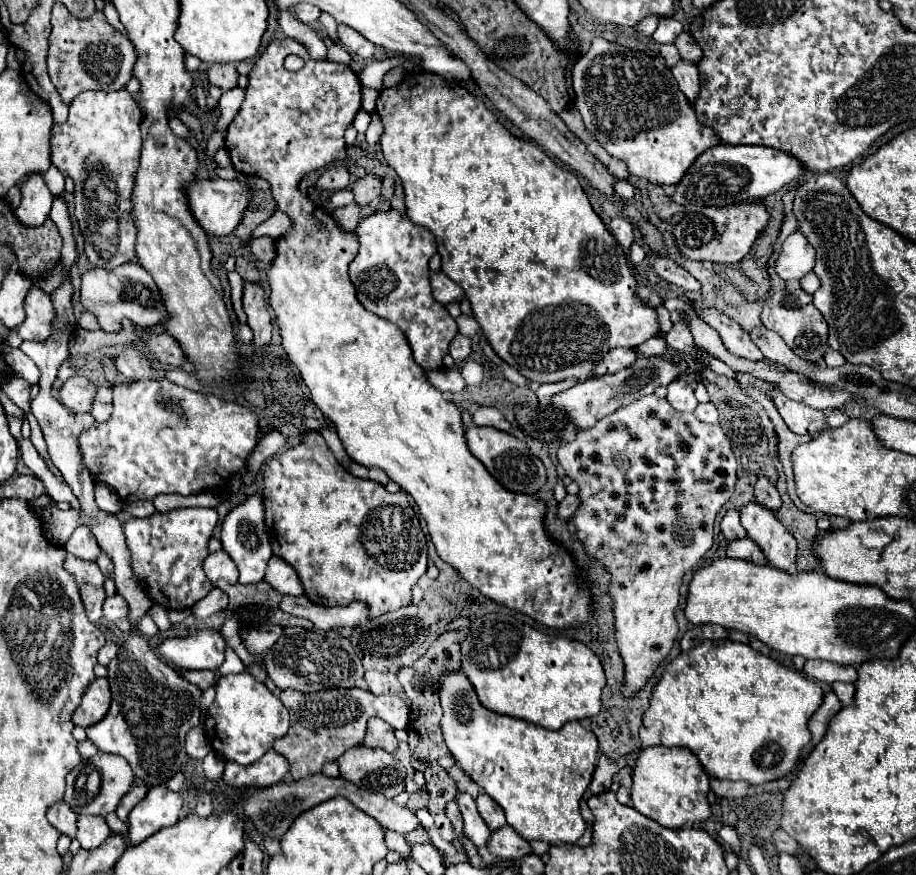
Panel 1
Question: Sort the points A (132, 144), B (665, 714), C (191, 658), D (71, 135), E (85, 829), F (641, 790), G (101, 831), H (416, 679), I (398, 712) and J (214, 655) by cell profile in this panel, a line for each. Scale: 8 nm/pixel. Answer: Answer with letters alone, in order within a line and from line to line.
A D
B
C J
E G
F
H
I

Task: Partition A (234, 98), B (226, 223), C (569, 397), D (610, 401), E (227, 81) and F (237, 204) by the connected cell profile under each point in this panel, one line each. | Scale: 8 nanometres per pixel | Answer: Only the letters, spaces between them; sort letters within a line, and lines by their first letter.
A
B F
C D
E

